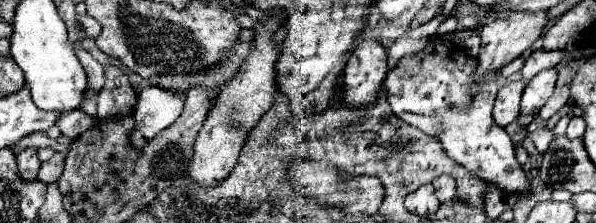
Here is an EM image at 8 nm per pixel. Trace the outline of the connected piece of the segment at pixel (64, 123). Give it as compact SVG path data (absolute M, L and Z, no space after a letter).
M76 110L76 112L66 112L64 116L60 116L56 120L56 126L60 128L60 132L64 136L70 138L78 138L82 132L86 132L90 126L94 124L94 118L88 116L84 110Z

